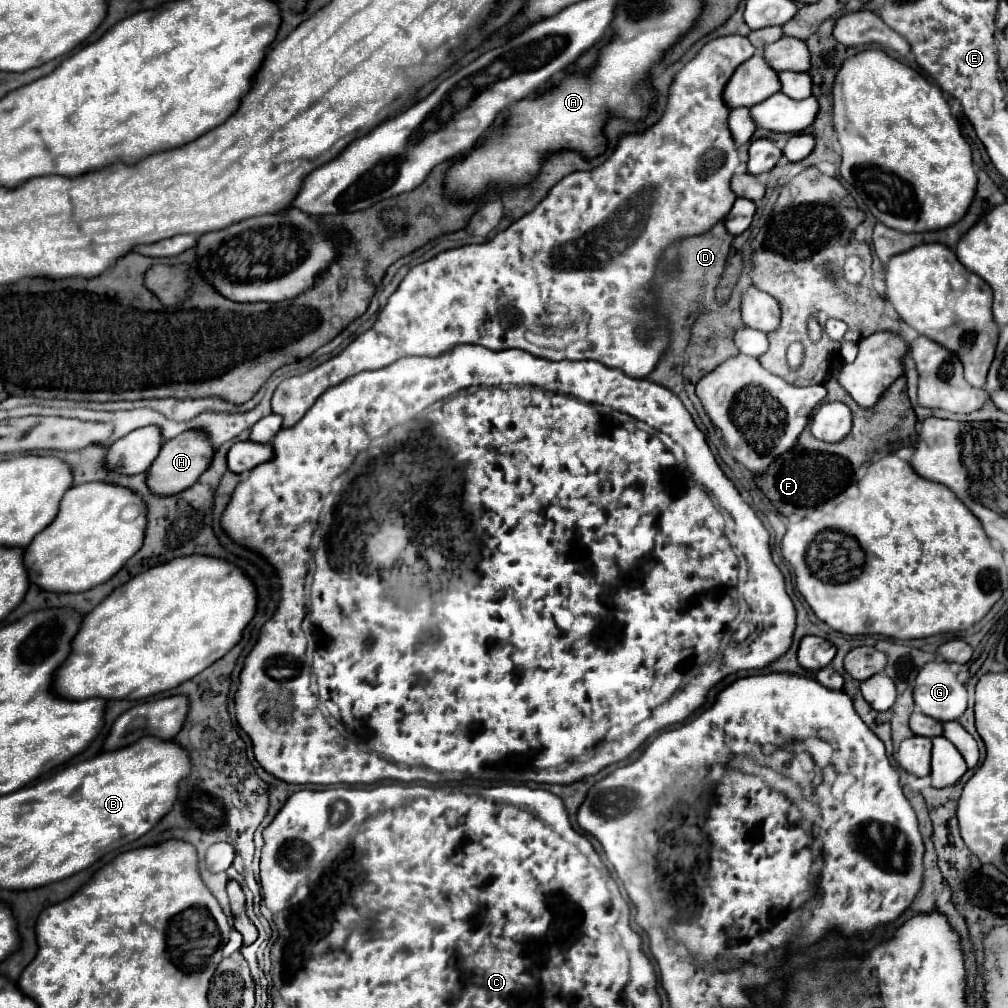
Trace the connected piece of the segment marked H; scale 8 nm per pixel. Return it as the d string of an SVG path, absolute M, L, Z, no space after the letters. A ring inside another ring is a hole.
M184 431L162 445L160 455L154 459L154 463L148 469L150 475L146 483L156 495L180 493L198 481L202 471L206 471L206 467L210 465L212 457L214 457L214 447L210 443L210 437L204 431Z

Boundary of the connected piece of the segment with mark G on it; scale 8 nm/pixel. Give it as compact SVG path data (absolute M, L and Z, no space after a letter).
M930 661L916 677L914 703L924 715L944 723L958 719L966 711L968 693L948 661Z

